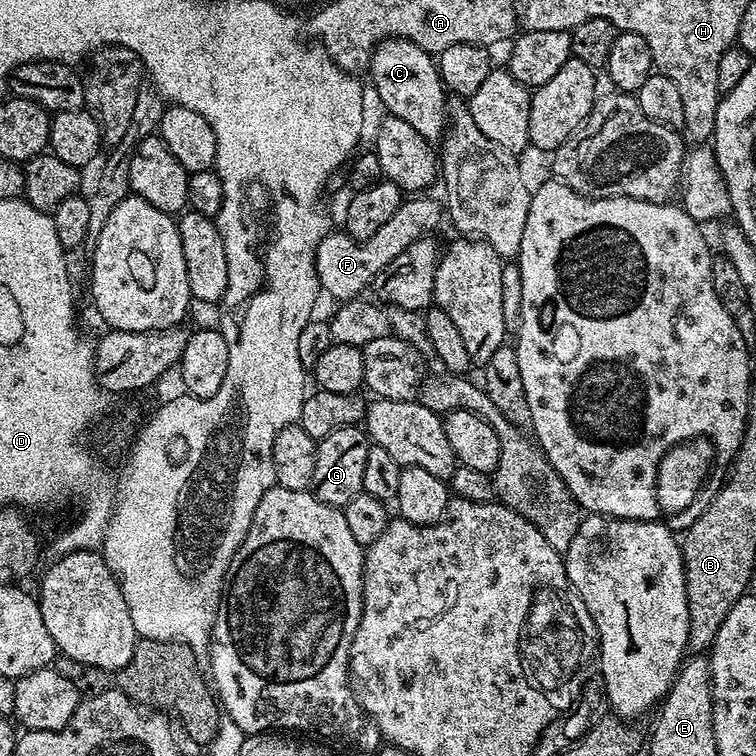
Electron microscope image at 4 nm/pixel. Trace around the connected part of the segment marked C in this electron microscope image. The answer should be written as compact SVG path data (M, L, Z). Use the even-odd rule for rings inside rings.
M389 38L376 45L372 51L370 73L376 96L384 103L384 112L402 118L409 126L414 126L418 134L429 142L443 137L448 122L448 102L446 89L440 80L440 70L433 53L422 50L409 40Z

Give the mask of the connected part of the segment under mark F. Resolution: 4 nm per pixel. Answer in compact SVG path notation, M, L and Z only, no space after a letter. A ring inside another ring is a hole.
M408 198L394 210L392 217L385 225L372 234L368 240L355 240L343 230L329 231L327 236L318 242L316 251L316 273L320 279L320 287L325 293L328 292L336 299L336 302L355 300L361 295L367 285L375 281L385 266L402 254L407 246L420 240L422 237L434 232L434 228L442 220L442 208L432 200L420 200L424 198Z

